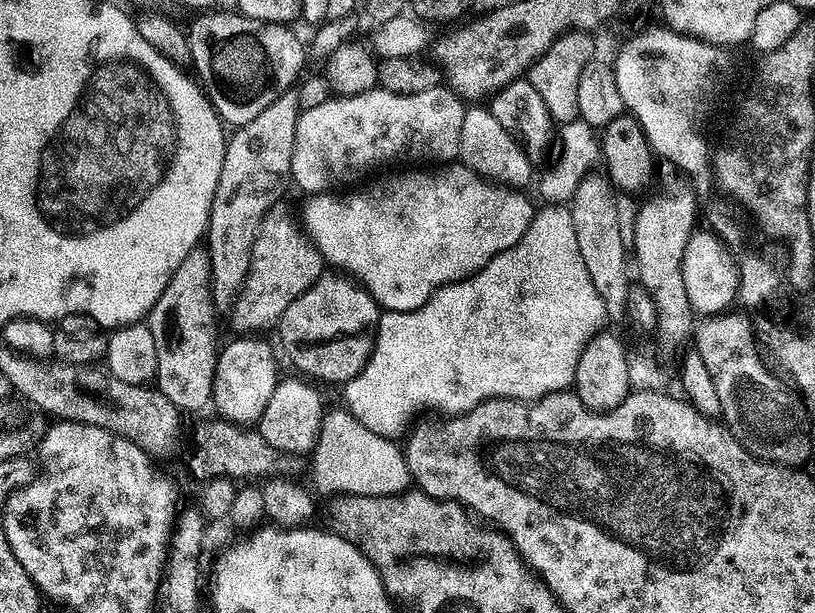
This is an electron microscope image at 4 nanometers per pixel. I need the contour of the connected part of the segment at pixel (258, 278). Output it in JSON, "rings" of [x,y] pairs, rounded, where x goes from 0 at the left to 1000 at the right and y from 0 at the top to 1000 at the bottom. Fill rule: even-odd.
{"rings":[[[345,330],[331,336],[324,361],[319,364],[307,421],[307,440],[299,455],[299,468],[282,502],[291,543],[319,545],[333,529],[334,533],[342,530],[346,512],[351,512],[351,499],[380,473],[380,467],[385,467],[385,460],[400,442],[400,424],[394,406],[383,396],[351,333]]]}

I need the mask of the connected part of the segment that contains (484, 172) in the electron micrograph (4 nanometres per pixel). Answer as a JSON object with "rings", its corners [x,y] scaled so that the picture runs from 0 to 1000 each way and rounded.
{"rings":[[[579,173],[571,181],[567,192],[567,227],[562,232],[562,245],[563,266],[605,300],[627,310],[643,310],[653,294],[655,269],[648,261],[639,230],[629,217],[623,215],[598,175]]]}

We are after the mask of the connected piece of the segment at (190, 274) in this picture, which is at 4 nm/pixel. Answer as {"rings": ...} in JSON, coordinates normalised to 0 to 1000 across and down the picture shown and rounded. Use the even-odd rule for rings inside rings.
{"rings":[[[242,401],[228,414],[223,434],[218,434],[204,473],[199,473],[194,493],[179,517],[194,571],[189,626],[199,643],[204,643],[204,649],[209,649],[212,667],[240,672],[259,661],[267,579],[265,507],[267,498],[260,483],[259,421],[254,403]]]}

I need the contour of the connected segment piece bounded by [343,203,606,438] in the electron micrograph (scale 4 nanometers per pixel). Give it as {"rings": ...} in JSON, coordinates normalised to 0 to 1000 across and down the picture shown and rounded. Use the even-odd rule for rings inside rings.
{"rings":[[[669,331],[666,338],[664,346],[661,341],[654,351],[653,361],[642,374],[638,393],[631,403],[610,413],[607,421],[596,427],[594,437],[587,440],[580,450],[573,450],[569,457],[542,467],[513,506],[467,514],[461,538],[461,563],[456,566],[456,582],[452,586],[447,602],[433,620],[426,622],[421,628],[422,646],[427,651],[425,666],[442,685],[444,695],[449,695],[450,701],[456,701],[459,708],[490,715],[488,711],[494,713],[502,703],[501,690],[504,688],[506,677],[514,666],[531,666],[535,672],[546,672],[544,677],[553,682],[567,672],[574,672],[582,662],[590,659],[593,653],[652,656],[661,653],[672,639],[691,639],[706,628],[709,584],[714,577],[714,571],[725,558],[726,550],[742,533],[741,494],[734,473],[729,473],[729,460],[724,460],[724,447],[719,447],[719,434],[714,427],[699,339],[691,331]]]}

